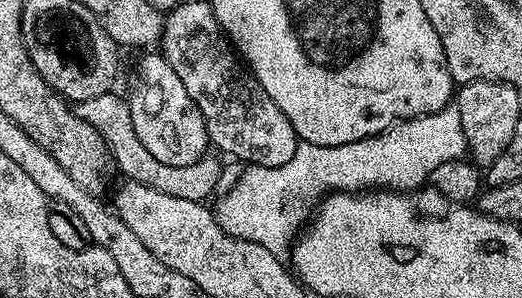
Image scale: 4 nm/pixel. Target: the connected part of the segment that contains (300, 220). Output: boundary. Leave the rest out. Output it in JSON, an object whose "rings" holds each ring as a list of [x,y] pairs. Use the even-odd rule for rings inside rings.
{"rings":[[[453,104],[444,106],[434,114],[407,118],[404,122],[398,122],[374,137],[355,140],[351,144],[324,146],[298,141],[295,156],[291,156],[287,164],[278,166],[249,164],[242,169],[245,171],[238,176],[237,183],[218,200],[217,206],[215,205],[217,223],[233,238],[263,244],[267,252],[281,256],[284,255],[284,250],[286,253],[292,247],[298,231],[310,221],[320,199],[334,192],[368,192],[374,188],[410,192],[409,190],[415,189],[416,186],[425,186],[435,168],[447,161],[464,159],[466,154],[463,120],[459,120],[459,112]]]}

